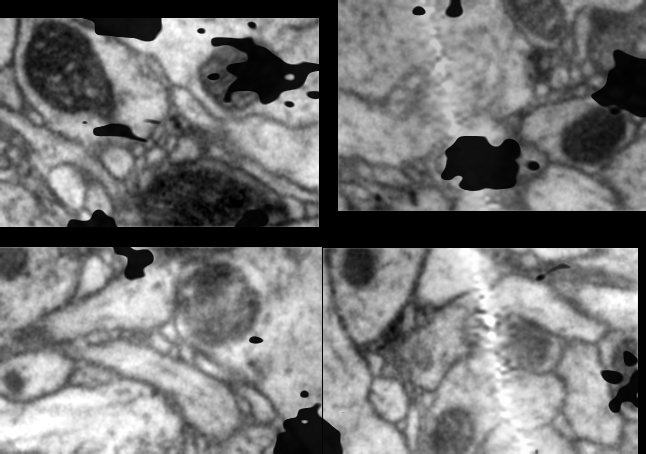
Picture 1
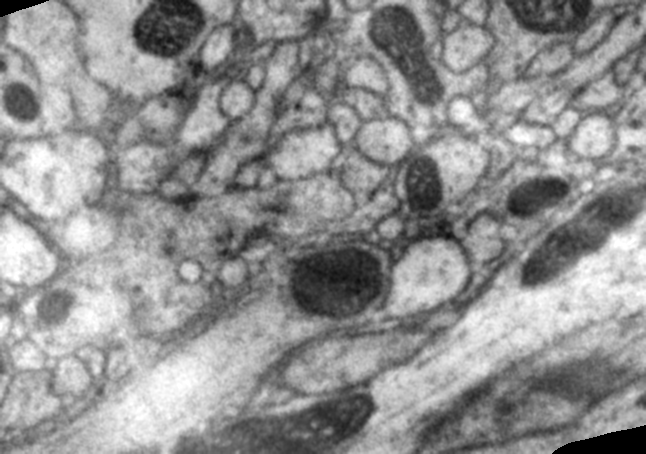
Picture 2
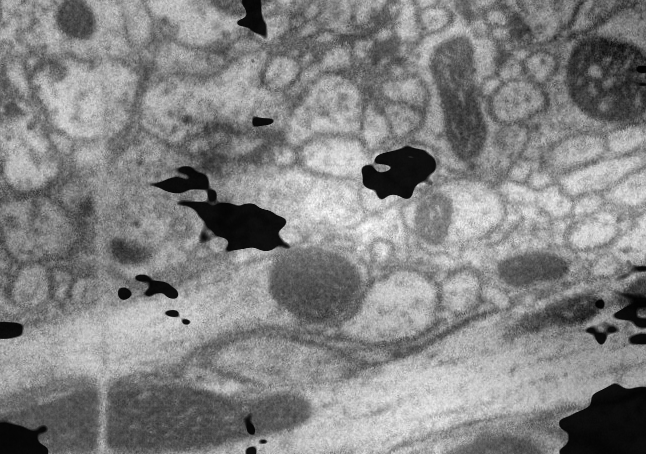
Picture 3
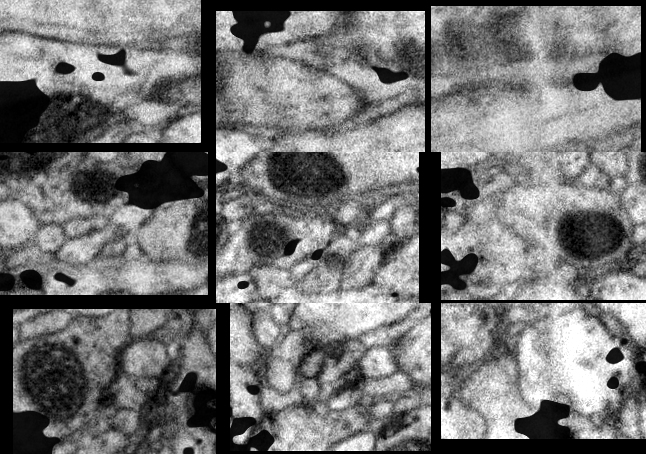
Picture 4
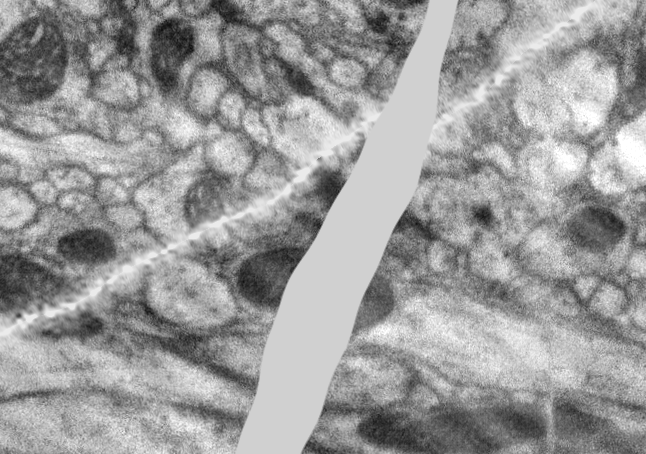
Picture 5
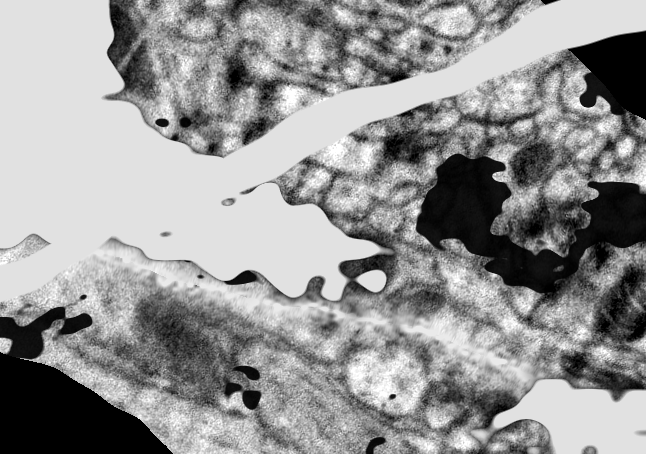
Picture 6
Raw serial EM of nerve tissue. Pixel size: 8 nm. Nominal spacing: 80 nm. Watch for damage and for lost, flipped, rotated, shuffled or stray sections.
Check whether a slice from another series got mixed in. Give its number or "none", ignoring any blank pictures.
1

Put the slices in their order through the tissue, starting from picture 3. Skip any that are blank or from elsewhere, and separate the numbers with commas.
3, 2, 5, 4, 6

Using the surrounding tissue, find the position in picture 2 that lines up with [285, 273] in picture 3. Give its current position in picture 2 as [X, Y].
[301, 283]

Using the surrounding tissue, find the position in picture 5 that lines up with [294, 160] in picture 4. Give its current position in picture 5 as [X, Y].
[264, 285]

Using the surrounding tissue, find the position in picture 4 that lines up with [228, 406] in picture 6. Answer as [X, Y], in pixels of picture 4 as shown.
[312, 44]

